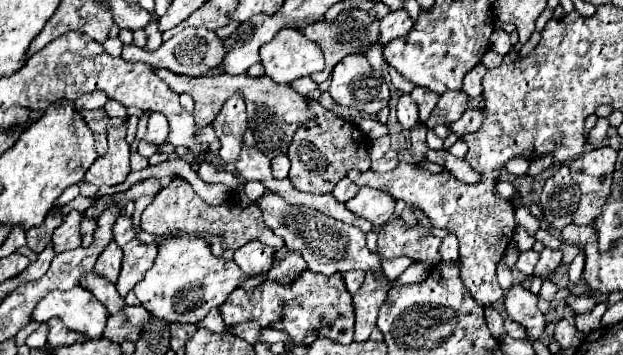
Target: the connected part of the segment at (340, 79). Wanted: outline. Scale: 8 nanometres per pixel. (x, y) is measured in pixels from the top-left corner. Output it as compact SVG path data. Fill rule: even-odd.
M351 54L351 56L347 56L347 60L341 60L333 68L329 94L333 96L333 100L337 104L355 108L355 110L359 110L361 114L367 114L367 116L375 116L381 108L385 108L389 104L389 86L387 86L387 80L383 78L381 72L377 72L377 70L373 70L369 66L365 54Z

